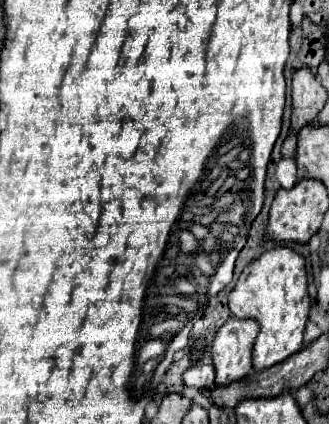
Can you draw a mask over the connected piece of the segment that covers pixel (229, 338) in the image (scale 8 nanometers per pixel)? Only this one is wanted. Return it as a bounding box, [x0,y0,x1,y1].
[211,317,259,385]

